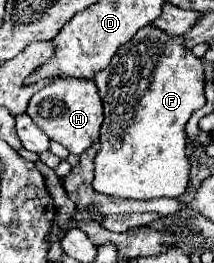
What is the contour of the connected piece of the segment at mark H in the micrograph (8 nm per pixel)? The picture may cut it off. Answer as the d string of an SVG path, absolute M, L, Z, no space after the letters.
M60 78L50 82L30 98L26 114L50 136L50 140L60 142L70 154L78 156L98 142L98 130L104 118L96 84L82 78Z

